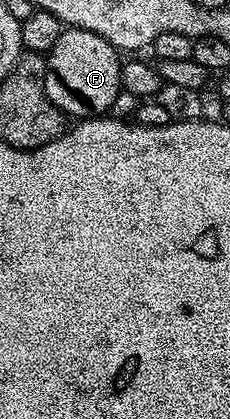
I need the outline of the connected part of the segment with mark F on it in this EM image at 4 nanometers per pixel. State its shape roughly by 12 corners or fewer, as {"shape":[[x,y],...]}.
{"shape":[[65,28],[46,54],[46,95],[69,118],[107,114],[121,54]]}

